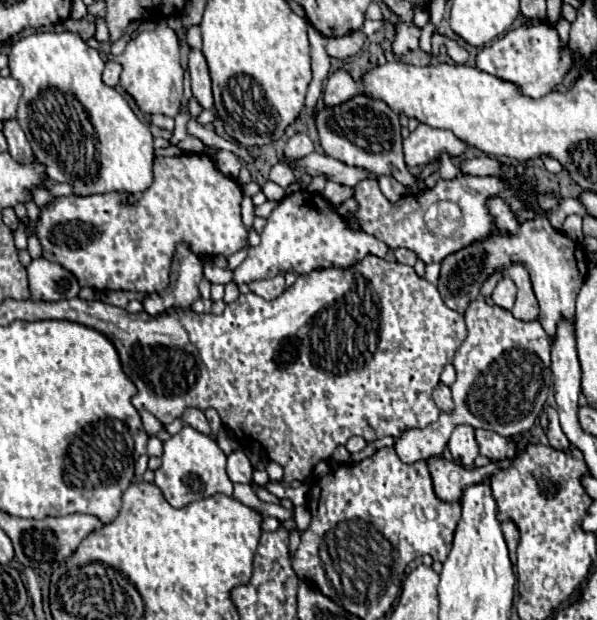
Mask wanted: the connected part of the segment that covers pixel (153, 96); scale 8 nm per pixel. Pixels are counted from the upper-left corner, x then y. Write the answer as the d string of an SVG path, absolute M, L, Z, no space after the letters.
M158 22L156 30L142 32L130 40L126 50L114 58L122 66L120 88L128 92L144 114L166 114L176 118L184 98L184 70L180 66L180 46L174 30L166 22Z

